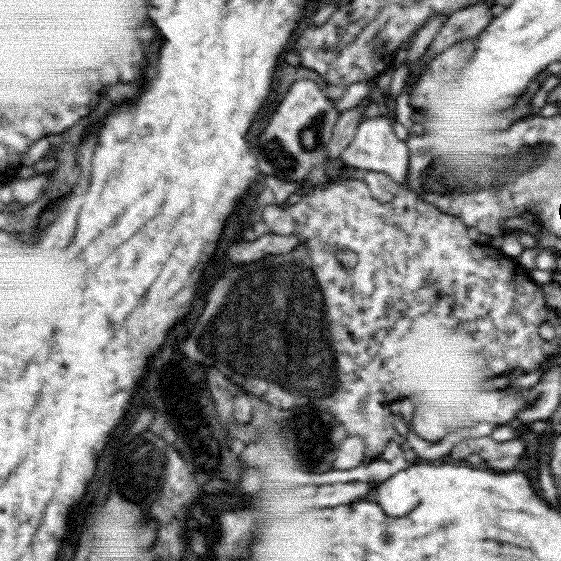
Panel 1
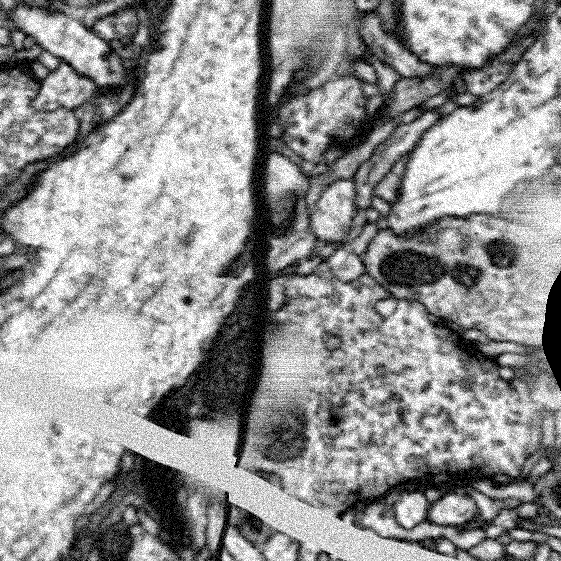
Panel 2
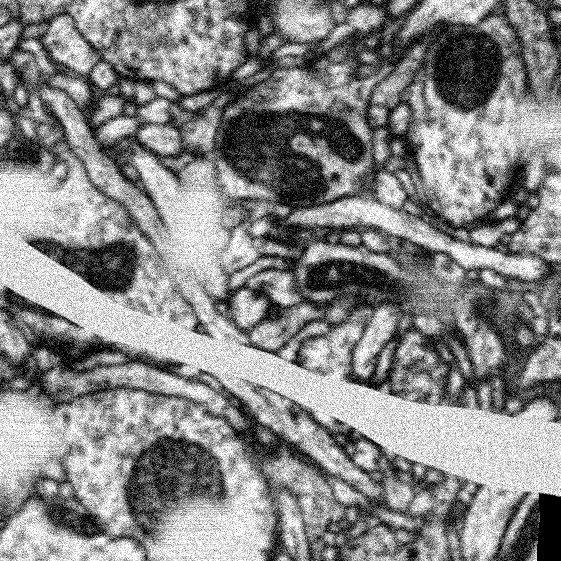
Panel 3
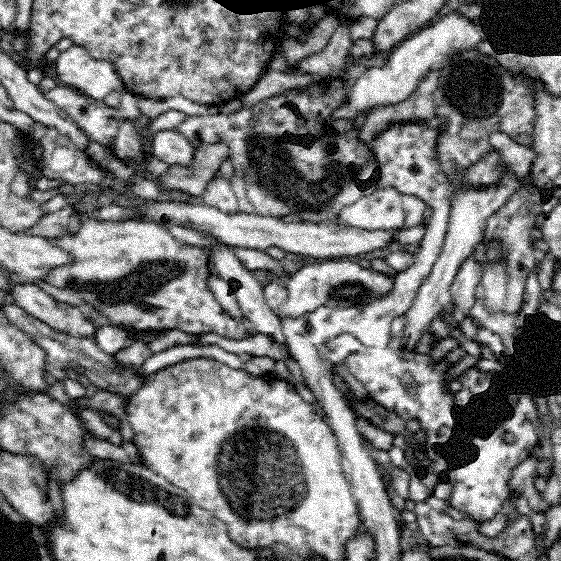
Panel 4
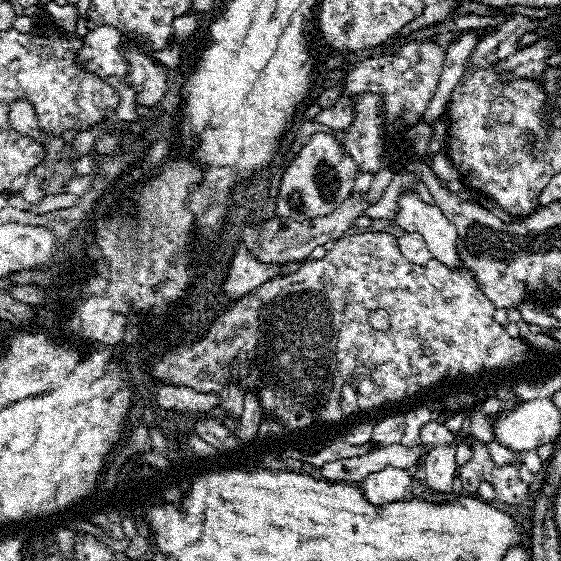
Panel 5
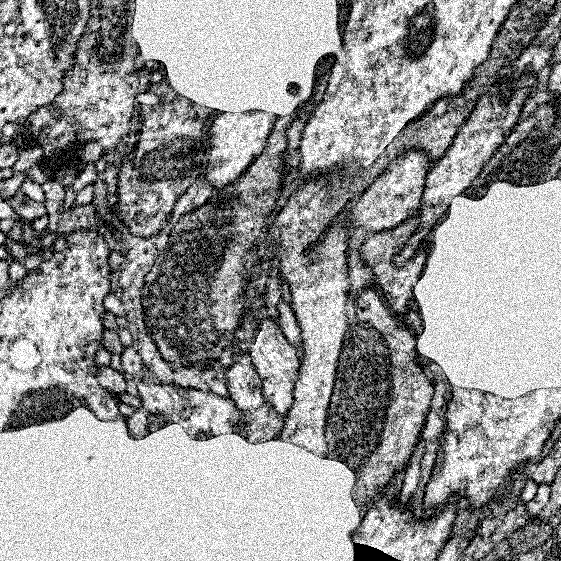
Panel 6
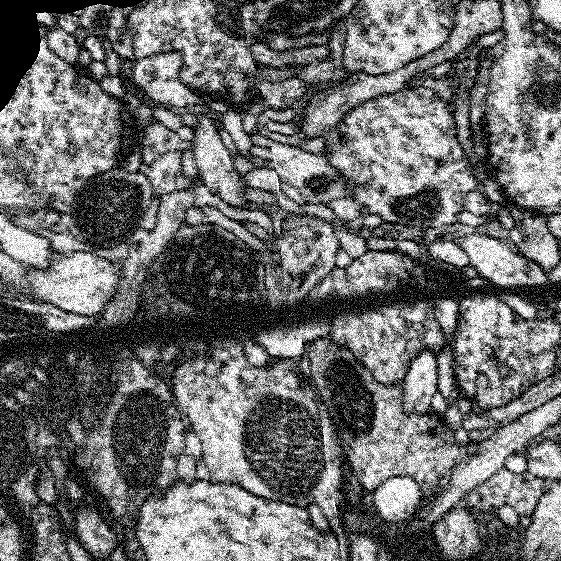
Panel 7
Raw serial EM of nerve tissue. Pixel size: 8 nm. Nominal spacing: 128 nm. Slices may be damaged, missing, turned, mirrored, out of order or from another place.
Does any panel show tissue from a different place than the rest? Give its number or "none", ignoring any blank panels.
6

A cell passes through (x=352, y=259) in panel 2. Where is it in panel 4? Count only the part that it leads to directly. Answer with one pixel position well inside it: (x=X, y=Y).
(x=399, y=262)

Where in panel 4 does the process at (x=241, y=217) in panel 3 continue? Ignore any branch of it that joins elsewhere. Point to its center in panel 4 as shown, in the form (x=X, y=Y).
(x=249, y=232)

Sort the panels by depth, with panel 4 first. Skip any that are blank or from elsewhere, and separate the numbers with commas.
4, 3, 7, 5, 1, 2

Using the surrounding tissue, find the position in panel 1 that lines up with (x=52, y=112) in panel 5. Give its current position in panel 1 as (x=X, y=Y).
(x=37, y=109)

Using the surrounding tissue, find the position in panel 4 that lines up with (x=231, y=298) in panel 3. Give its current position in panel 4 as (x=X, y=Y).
(x=262, y=311)

